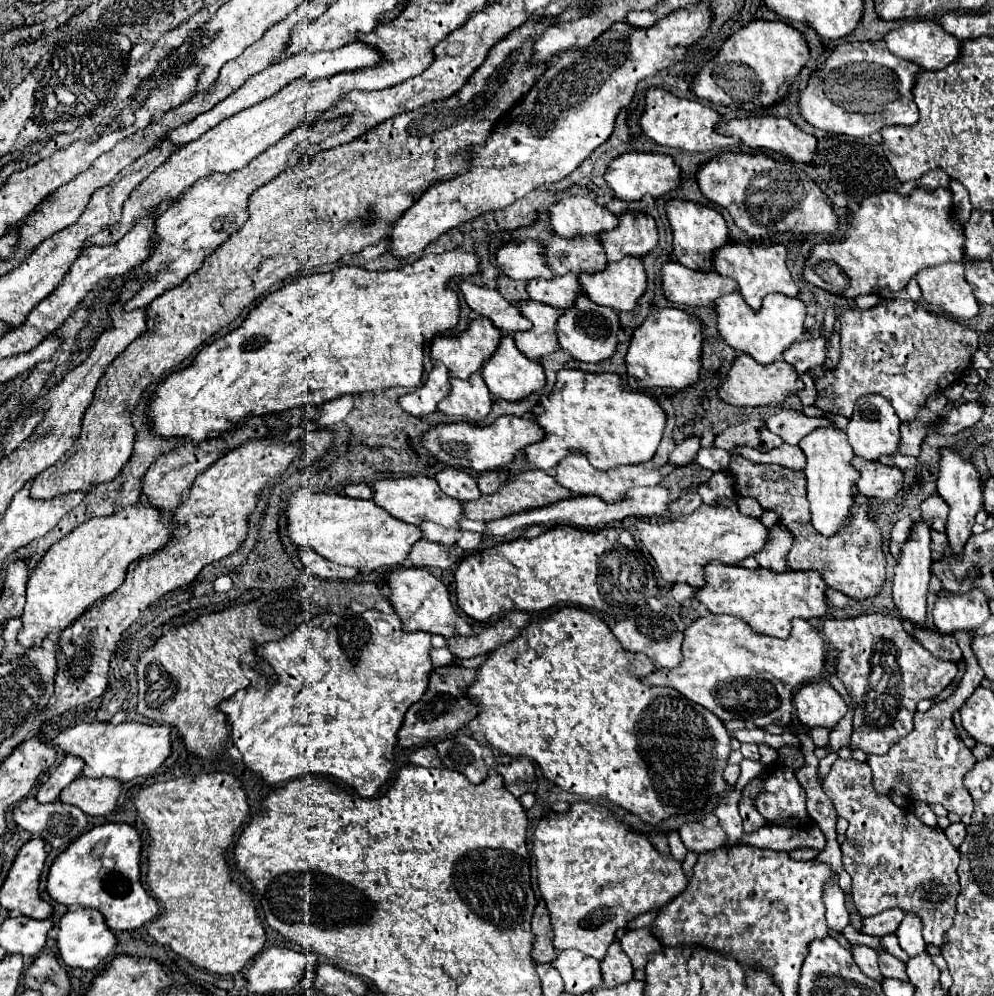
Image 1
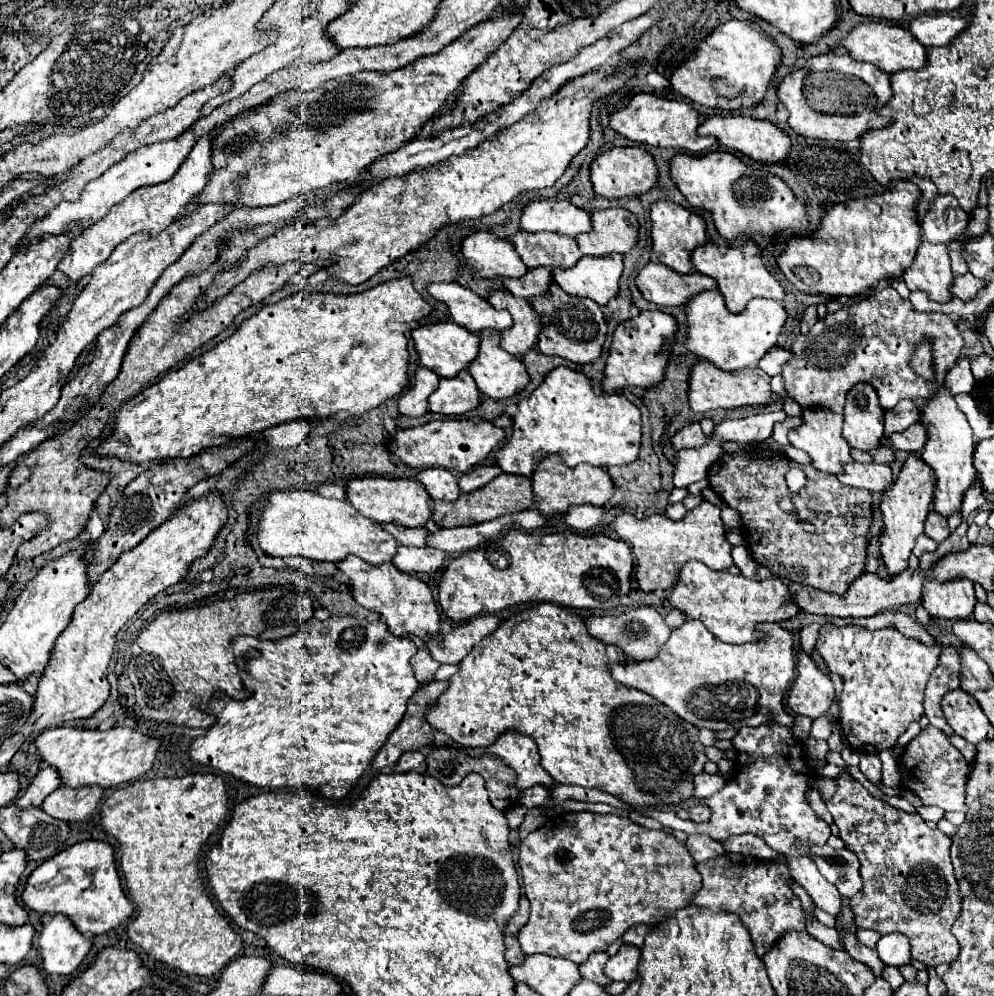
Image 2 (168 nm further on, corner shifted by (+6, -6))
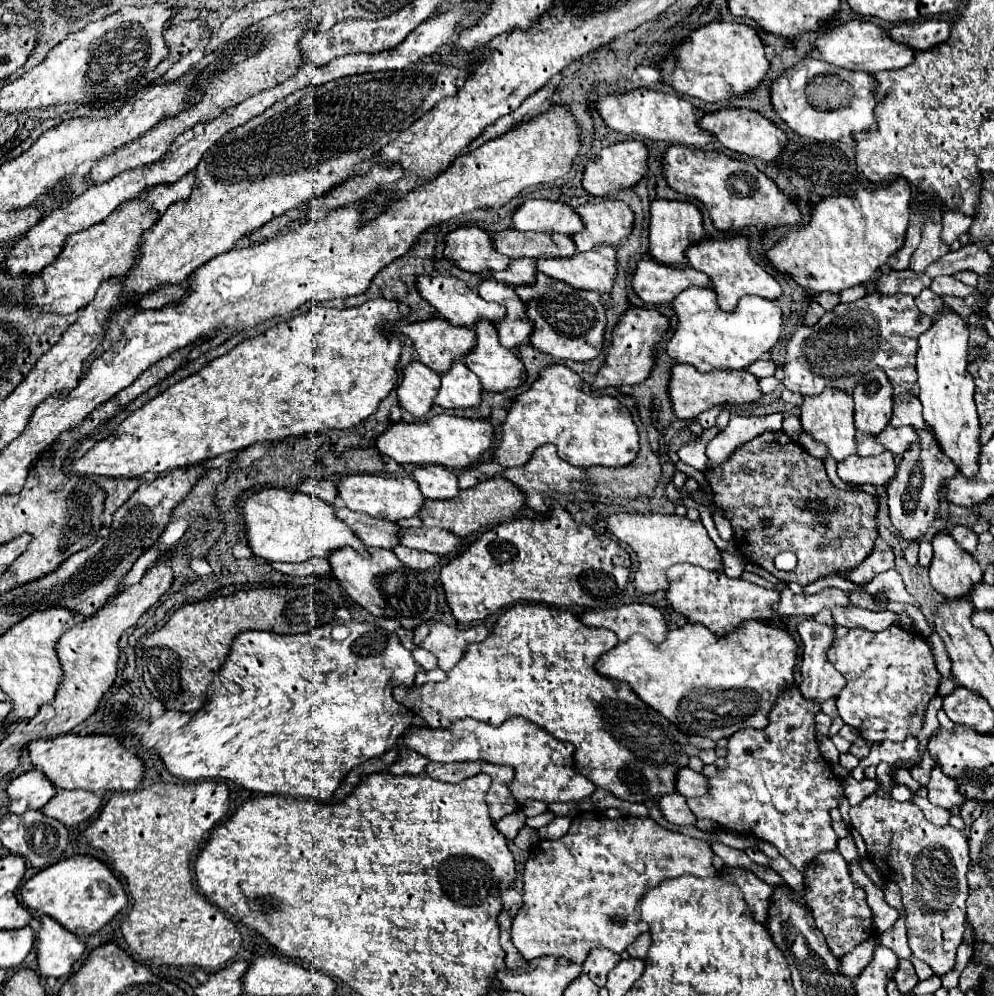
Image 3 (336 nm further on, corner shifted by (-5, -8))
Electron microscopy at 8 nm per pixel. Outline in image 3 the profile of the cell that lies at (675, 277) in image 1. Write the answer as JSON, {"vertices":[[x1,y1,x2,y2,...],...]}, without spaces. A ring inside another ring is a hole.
{"vertices":[[641,259,637,263,633,275,633,289,635,293,651,305,657,303,671,303,683,289,697,285,697,287,711,287,711,279,697,269,671,269,655,259]]}

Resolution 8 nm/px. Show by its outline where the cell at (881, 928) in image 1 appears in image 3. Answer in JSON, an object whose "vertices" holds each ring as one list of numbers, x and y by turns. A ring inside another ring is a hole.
{"vertices":[[873,933,871,941,863,941,863,945,857,945,851,953,843,955,841,957,841,971,847,977,855,979,871,963,871,953,875,953,875,949,881,945,879,941,881,941,879,933]]}

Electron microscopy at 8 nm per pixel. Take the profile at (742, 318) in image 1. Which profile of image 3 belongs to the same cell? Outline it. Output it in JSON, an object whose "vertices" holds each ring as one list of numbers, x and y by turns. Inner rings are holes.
{"vertices":[[687,287,671,301,671,307,677,311,679,323,673,339,667,343,667,353,677,363,689,363,701,371,745,369,769,353,781,335,783,311,777,301,763,297,747,295,739,301,733,313,727,313,719,309,713,289]]}

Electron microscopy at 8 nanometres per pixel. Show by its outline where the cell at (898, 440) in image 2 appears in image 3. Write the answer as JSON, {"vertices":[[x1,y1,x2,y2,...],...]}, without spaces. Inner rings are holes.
{"vertices":[[887,425,887,429,883,429,883,433,879,433,879,437,875,439,881,445,885,445,885,449,891,451,893,455,903,455,907,449,911,449,913,443,919,443,919,435,915,429,911,427,893,429,891,425]]}

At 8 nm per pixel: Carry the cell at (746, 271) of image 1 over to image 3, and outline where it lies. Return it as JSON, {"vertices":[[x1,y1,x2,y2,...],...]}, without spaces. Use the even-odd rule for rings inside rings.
{"vertices":[[735,235,731,239,713,239,707,237,693,247,687,249,687,259,691,267,697,271,703,271,713,281,713,289,719,297,719,307,725,311,733,311,741,297,745,295,757,295,765,299,779,299,783,295,781,285,771,277,765,269,761,269,749,255,749,241,743,235]]}

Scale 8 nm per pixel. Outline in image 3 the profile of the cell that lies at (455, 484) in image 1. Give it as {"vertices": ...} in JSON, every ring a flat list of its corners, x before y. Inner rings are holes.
{"vertices":[[441,465,419,467,413,471,413,479,427,499,455,499,461,491,457,475]]}

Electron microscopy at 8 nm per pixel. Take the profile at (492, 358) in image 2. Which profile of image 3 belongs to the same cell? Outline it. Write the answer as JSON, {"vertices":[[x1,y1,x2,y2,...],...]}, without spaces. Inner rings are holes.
{"vertices":[[477,323,477,347,463,359,463,363,479,377,485,391,509,391,523,383,523,363,517,351,511,351,499,343,499,335,493,323]]}

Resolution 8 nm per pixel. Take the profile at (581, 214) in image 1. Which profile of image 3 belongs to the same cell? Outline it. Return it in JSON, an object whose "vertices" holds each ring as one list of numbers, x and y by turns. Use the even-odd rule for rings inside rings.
{"vertices":[[529,199,525,201,515,217,513,227,517,231,547,231,547,233,565,233,575,235,583,231,583,221,575,215,575,209,561,201,547,199]]}

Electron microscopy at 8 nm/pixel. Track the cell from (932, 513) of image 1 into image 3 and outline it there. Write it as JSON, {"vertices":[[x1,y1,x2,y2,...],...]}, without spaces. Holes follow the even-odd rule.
{"vertices":[[955,525,949,529,951,531,951,537,955,539,955,543,967,551,967,553,973,553,975,551,975,545,977,545,977,535,973,533,973,529,969,527,963,527,963,525]]}

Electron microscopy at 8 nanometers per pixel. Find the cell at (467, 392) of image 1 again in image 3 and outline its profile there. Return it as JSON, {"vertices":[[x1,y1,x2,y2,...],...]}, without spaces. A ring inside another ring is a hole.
{"vertices":[[455,361,455,365,441,375,441,389,435,397,435,405,443,409,473,409,481,403,481,391,475,373,461,361]]}

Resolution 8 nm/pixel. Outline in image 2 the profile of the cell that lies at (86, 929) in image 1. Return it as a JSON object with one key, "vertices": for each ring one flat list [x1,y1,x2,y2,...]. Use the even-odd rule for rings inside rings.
{"vertices":[[52,915,38,935,42,967,48,975,76,973,90,947,90,939,80,935,80,931,76,931,72,923,68,923,68,919,64,919,62,915]]}

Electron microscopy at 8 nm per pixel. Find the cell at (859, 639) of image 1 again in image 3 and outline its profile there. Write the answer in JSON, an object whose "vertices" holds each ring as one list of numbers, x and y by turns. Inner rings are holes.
{"vertices":[[899,627,881,633,851,629,845,637,833,641,827,657,847,679,845,689,837,697,839,715,863,739,873,743,903,743,907,737,919,735,925,725,927,705,941,683,935,655,921,635]]}

